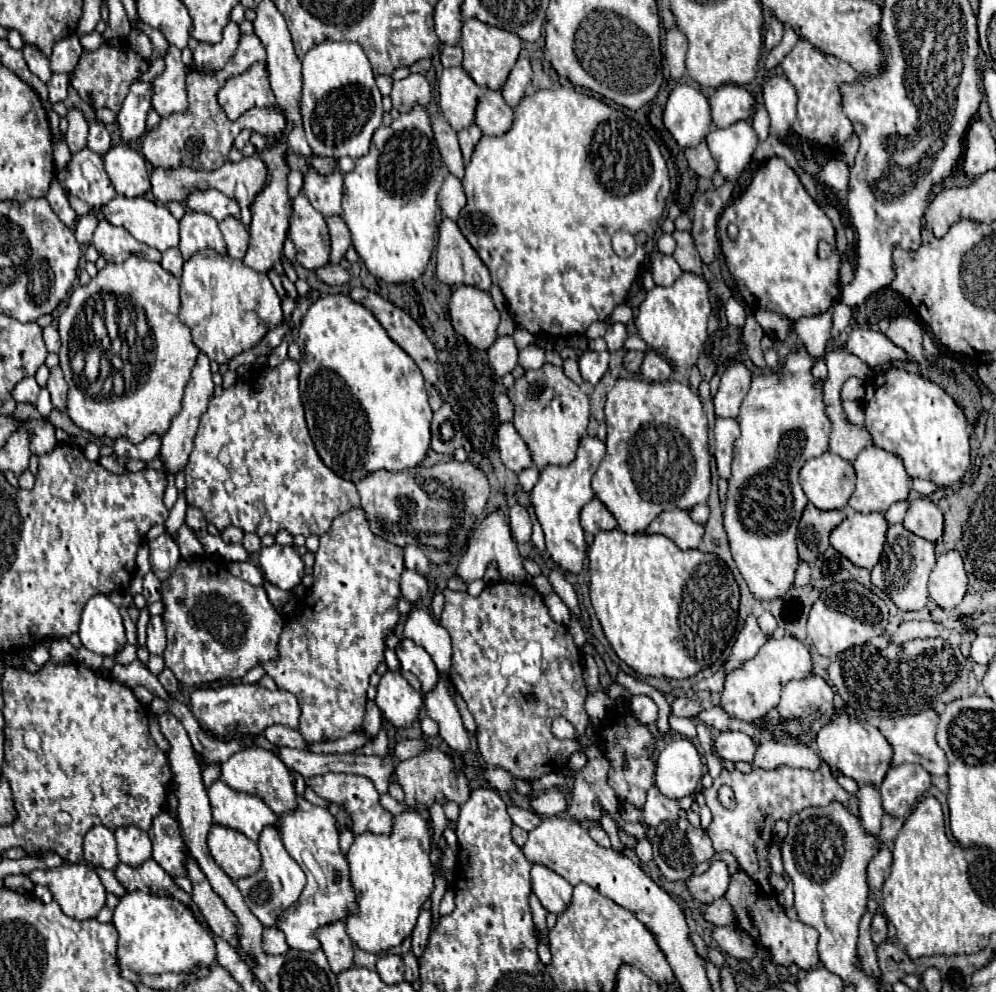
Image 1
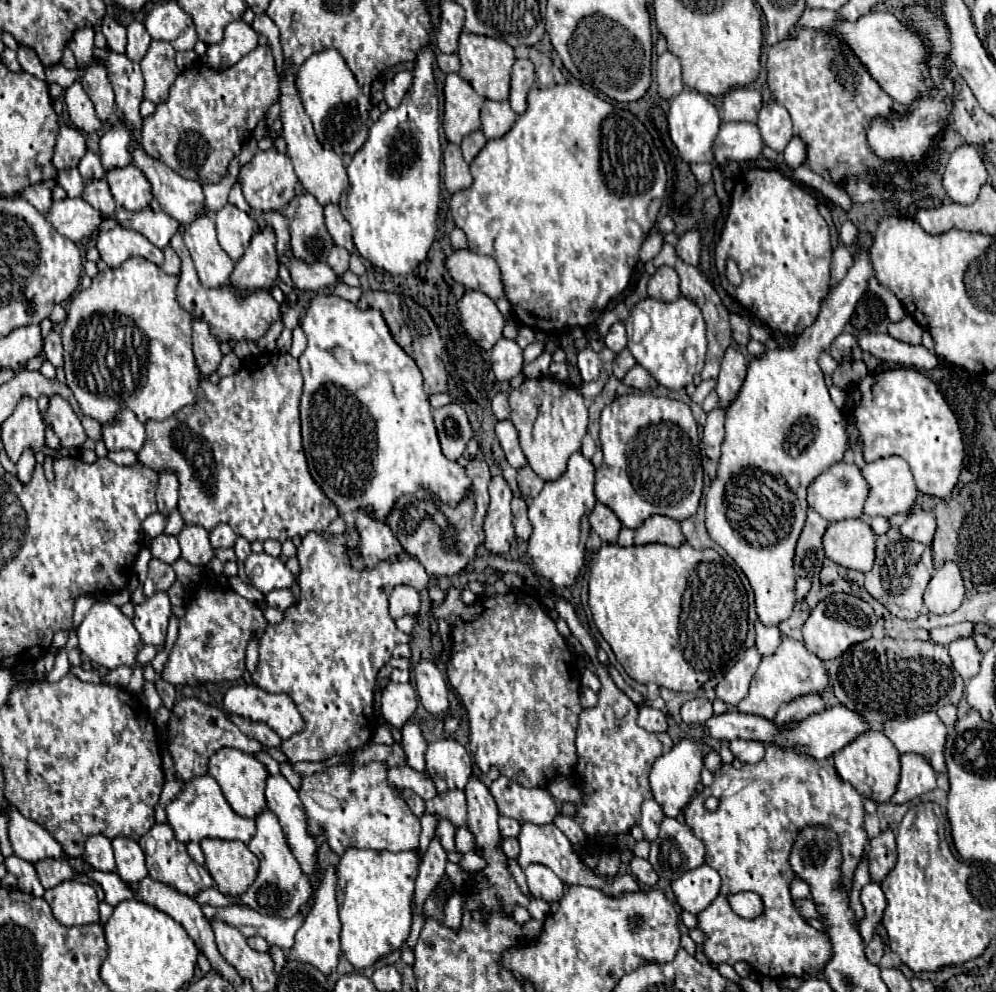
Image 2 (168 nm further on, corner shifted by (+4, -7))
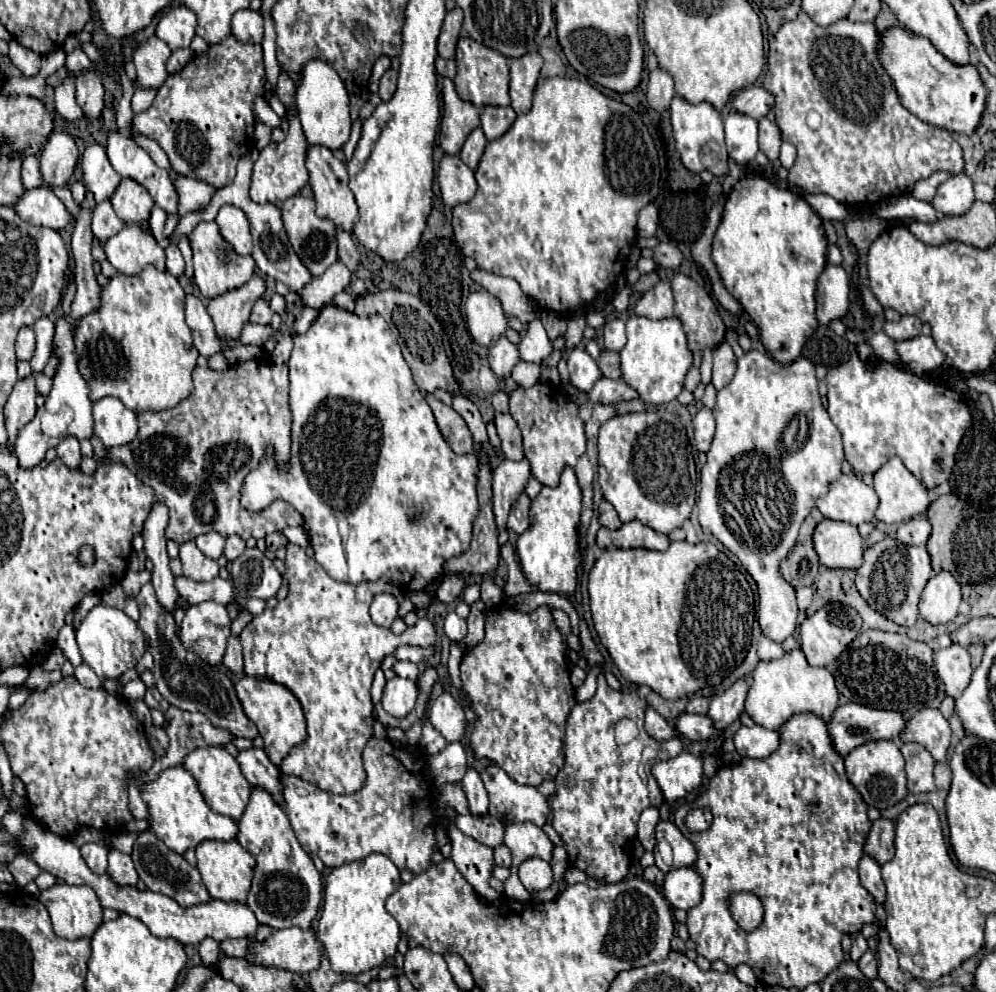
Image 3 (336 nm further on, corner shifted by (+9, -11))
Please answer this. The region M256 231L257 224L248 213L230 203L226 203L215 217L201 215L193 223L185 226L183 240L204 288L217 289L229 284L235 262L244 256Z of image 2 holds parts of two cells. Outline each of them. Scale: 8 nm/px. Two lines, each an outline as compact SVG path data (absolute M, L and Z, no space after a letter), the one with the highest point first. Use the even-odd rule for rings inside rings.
M226 203L213 218L217 230L217 239L230 258L238 262L251 243L257 231L257 224L248 213L241 211L230 203Z
M198 216L193 223L185 226L183 233L198 278L206 289L229 284L230 274L235 267L235 261L220 247L213 218Z

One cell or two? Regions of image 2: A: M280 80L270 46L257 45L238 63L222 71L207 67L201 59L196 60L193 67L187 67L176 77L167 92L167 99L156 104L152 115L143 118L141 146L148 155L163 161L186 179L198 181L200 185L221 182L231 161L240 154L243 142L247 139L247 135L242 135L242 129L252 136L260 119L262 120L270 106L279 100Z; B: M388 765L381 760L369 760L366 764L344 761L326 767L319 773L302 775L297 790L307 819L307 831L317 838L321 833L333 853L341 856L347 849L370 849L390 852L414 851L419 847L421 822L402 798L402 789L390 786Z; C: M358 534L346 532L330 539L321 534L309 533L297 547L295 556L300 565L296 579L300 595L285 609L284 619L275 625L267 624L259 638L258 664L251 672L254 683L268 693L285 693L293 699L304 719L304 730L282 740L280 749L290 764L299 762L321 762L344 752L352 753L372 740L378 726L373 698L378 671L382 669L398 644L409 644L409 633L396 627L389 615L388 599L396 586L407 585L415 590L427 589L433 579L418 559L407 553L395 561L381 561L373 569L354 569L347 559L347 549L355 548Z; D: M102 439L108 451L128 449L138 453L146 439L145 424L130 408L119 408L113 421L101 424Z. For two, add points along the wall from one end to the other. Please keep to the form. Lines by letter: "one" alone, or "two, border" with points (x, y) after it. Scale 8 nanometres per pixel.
A: one
B: one
C: one
D: one

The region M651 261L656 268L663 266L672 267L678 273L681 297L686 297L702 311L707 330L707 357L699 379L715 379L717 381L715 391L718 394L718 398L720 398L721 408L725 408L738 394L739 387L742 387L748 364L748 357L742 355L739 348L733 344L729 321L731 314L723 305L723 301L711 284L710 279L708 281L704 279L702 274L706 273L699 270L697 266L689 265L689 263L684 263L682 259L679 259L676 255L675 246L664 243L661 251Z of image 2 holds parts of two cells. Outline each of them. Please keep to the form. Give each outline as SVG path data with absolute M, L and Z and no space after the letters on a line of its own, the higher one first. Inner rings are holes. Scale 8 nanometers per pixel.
M664 243L661 251L659 251L651 261L654 263L654 267L656 268L663 266L672 267L676 273L678 273L681 297L686 297L686 299L692 301L692 303L697 305L700 311L702 311L707 330L707 357L699 379L716 379L720 372L722 359L724 353L726 352L726 348L731 347L733 344L731 325L729 321L731 314L723 305L723 301L720 299L717 291L711 284L710 279L708 279L708 281L704 279L704 275L702 274L706 273L699 270L697 266L689 265L689 263L684 263L682 259L679 259L676 255L675 246Z
M736 345L726 348L719 375L715 379L717 381L715 391L720 398L721 408L725 408L727 404L738 394L739 387L742 387L747 372L748 357L742 355Z

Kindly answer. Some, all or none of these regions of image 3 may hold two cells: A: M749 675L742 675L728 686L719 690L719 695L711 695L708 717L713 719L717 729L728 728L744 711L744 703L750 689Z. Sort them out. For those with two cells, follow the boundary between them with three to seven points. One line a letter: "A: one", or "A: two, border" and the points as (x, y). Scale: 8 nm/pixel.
A: one

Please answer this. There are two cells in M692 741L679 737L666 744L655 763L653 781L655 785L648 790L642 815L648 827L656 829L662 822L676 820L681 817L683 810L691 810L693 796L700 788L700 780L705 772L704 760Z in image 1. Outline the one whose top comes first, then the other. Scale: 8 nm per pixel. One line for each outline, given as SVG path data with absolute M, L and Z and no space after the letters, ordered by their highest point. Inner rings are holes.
M680 736L668 742L658 754L653 781L670 800L694 796L700 788L704 760L694 745Z
M653 785L648 790L646 801L641 811L644 823L648 827L656 829L662 822L676 820L681 817L683 810L691 810L693 801L693 796L670 800L670 798L663 796L658 787Z

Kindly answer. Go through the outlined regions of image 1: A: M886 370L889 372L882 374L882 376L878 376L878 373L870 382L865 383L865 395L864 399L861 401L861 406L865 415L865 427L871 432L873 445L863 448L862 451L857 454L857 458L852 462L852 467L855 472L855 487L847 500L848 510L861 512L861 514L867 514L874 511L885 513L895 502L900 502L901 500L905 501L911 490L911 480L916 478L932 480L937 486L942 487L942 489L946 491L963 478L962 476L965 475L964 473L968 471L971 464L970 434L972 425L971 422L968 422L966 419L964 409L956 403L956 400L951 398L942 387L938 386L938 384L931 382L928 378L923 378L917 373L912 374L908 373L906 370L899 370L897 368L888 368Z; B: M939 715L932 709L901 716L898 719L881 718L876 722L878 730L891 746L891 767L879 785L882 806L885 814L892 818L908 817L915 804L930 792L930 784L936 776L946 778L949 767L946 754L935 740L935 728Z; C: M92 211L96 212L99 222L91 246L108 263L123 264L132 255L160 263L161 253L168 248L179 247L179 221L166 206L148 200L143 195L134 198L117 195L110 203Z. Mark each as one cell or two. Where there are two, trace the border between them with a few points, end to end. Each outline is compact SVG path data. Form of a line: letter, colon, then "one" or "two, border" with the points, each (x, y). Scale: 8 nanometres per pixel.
A: two, border (873, 445), (875, 444), (893, 453), (901, 461), (910, 480)
B: two, border (891, 767), (901, 763), (917, 763), (932, 779)
C: two, border (99, 220), (105, 219), (115, 225), (124, 227), (139, 241), (156, 247), (161, 252)

